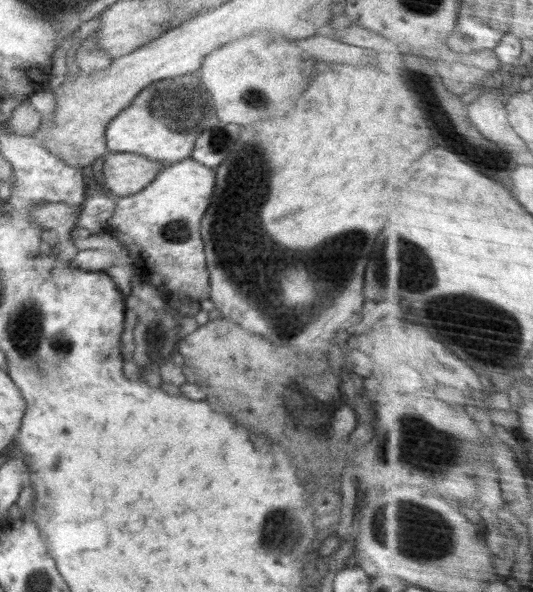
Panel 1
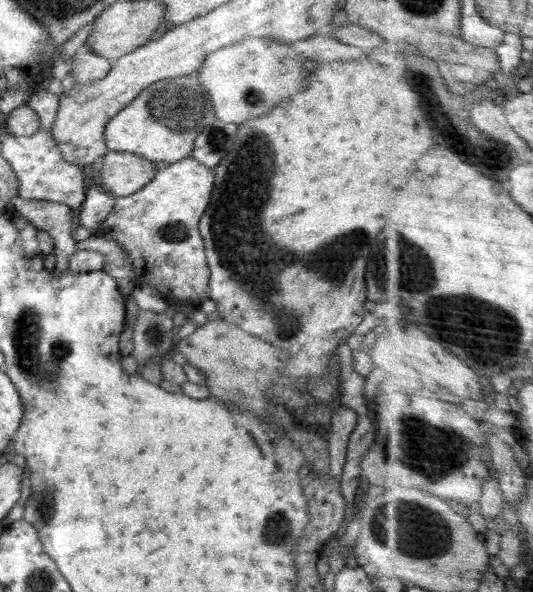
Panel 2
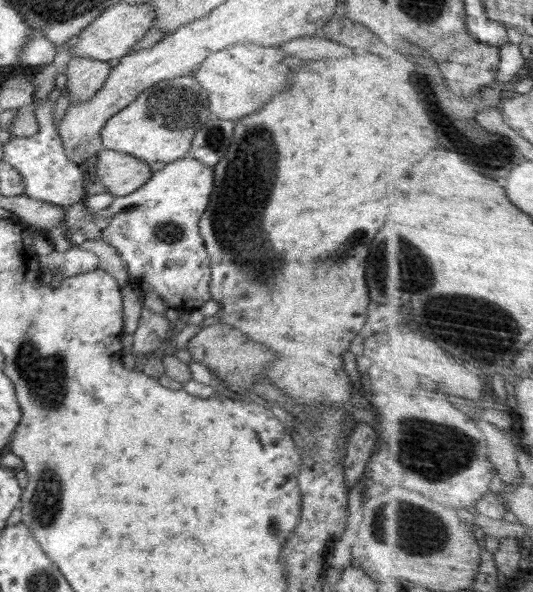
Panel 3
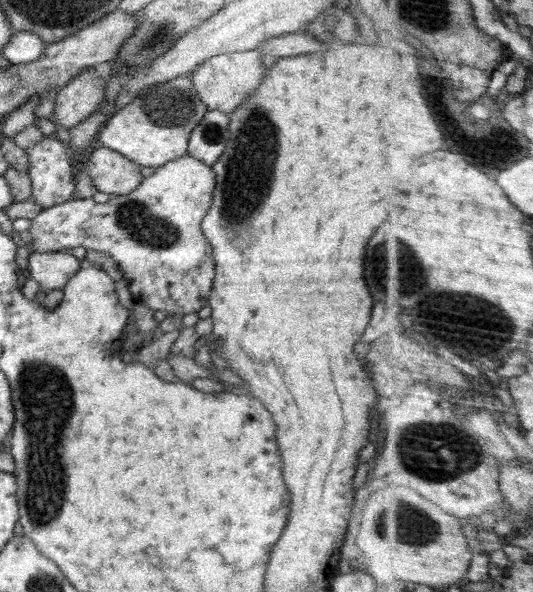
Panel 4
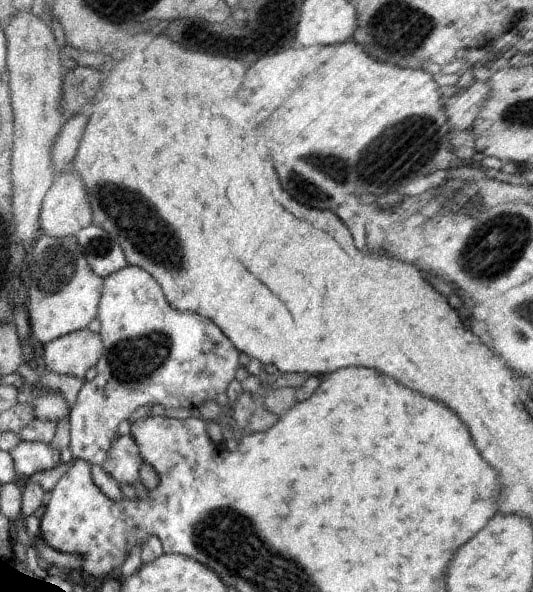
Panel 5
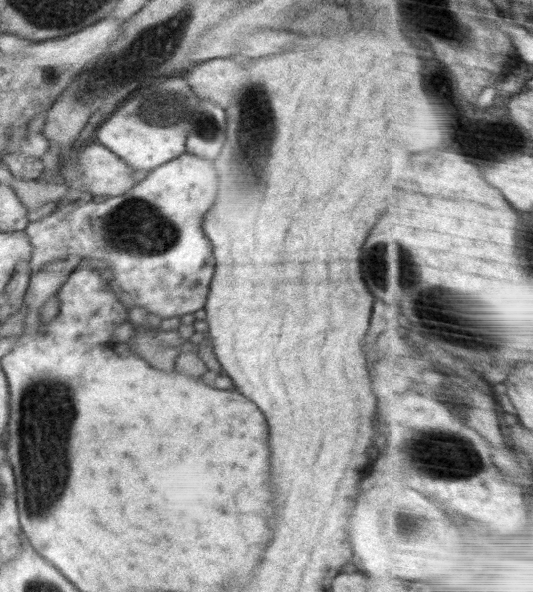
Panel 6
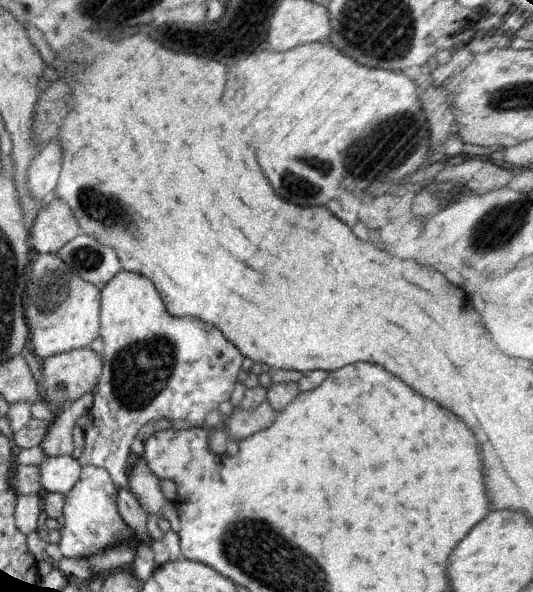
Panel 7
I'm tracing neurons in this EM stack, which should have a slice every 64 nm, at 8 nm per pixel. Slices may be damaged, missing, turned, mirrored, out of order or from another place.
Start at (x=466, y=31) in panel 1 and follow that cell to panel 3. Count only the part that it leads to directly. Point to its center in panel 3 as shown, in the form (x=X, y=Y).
(x=481, y=27)

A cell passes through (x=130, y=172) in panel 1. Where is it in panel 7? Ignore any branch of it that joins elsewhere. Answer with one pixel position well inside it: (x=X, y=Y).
(x=68, y=375)

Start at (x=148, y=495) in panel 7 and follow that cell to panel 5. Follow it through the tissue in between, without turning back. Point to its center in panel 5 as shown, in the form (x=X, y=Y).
(x=123, y=462)

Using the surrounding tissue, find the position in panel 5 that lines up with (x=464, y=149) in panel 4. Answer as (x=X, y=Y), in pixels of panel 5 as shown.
(x=261, y=50)

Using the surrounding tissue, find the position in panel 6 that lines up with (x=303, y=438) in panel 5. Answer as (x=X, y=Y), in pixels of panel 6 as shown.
(x=172, y=408)

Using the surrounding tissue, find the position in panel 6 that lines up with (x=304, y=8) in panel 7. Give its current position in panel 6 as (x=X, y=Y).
(x=531, y=176)

